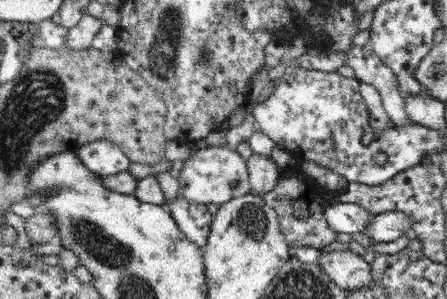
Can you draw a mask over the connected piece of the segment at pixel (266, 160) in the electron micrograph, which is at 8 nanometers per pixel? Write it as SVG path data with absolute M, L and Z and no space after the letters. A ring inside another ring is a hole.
M254 153L247 159L249 182L251 193L263 195L277 185L280 179L280 169L271 157Z

